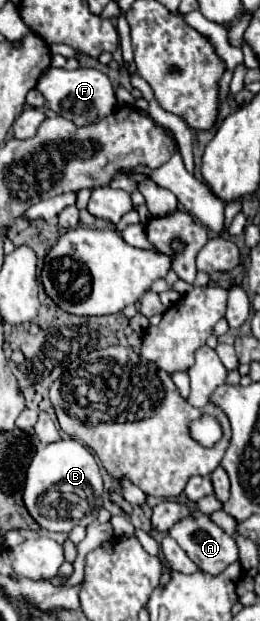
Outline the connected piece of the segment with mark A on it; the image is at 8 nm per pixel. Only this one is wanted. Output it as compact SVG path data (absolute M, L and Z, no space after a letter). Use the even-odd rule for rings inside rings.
M209 515L179 521L169 535L181 545L189 559L209 575L219 575L231 563L239 561L235 541L217 527Z

